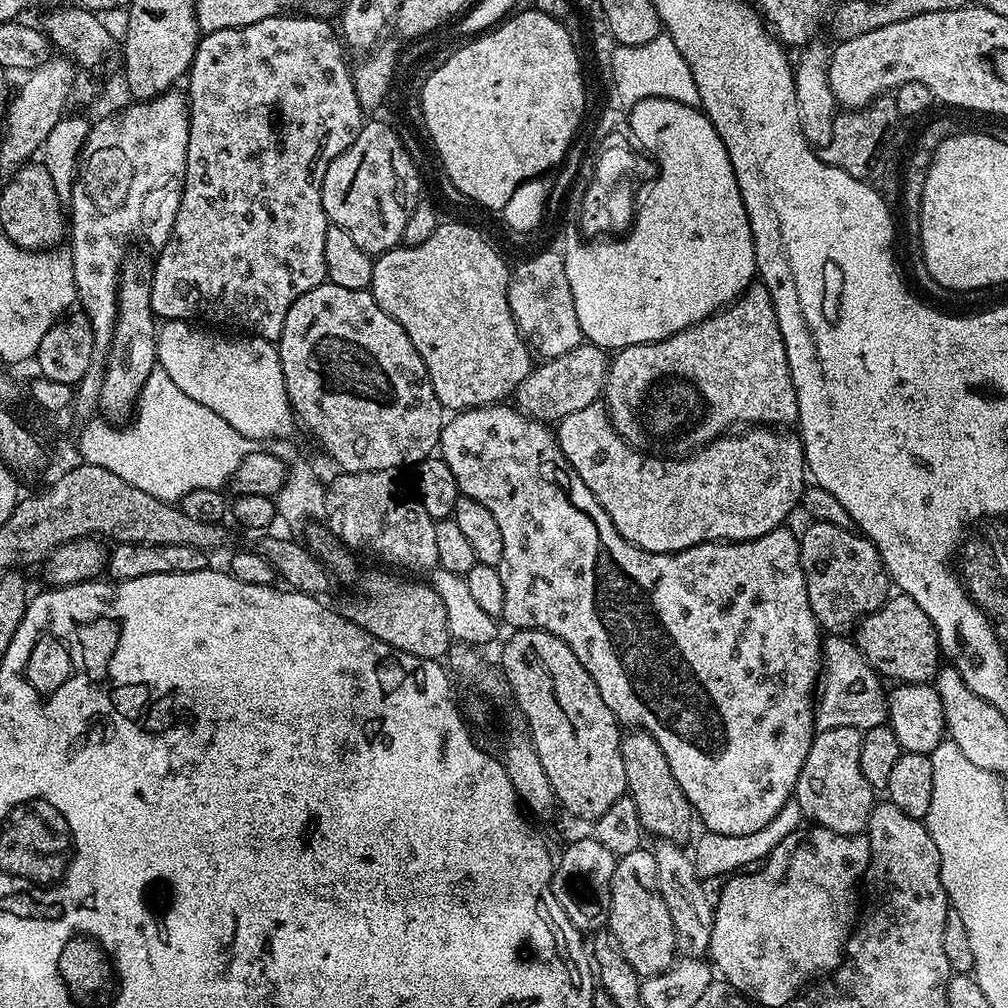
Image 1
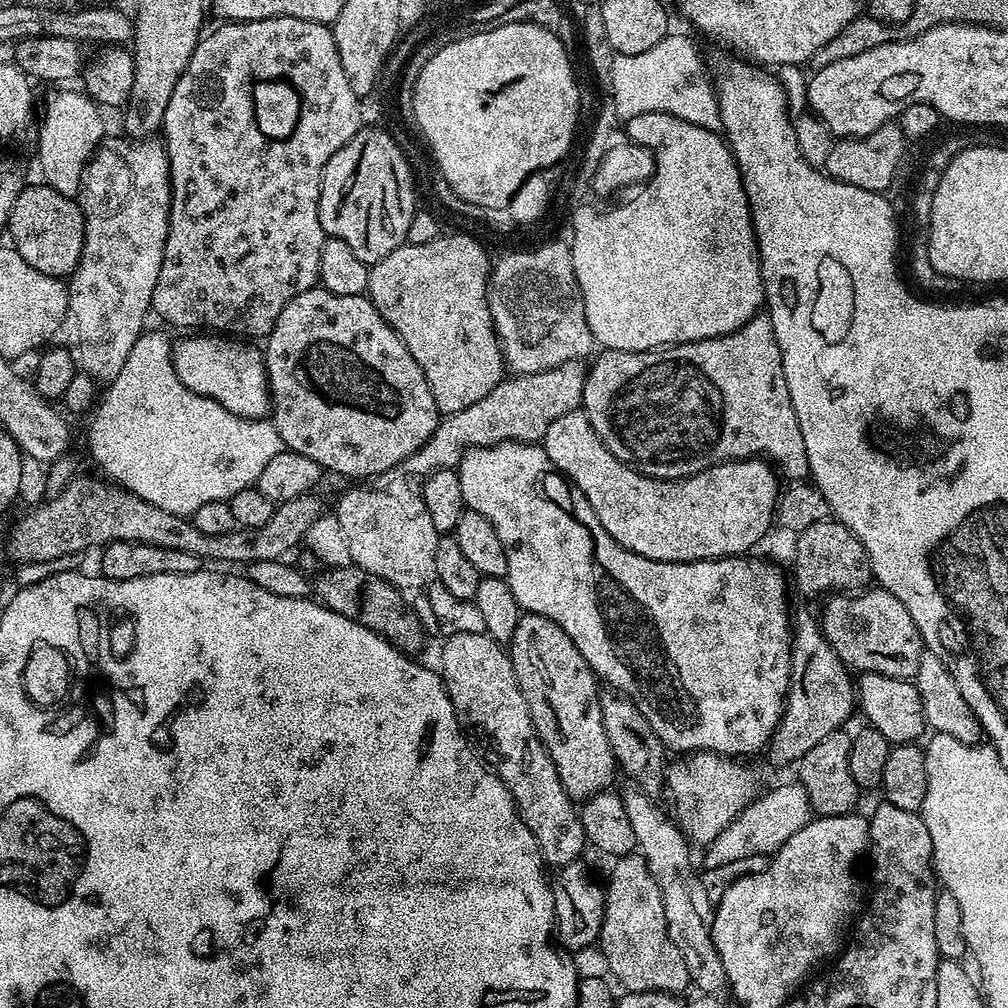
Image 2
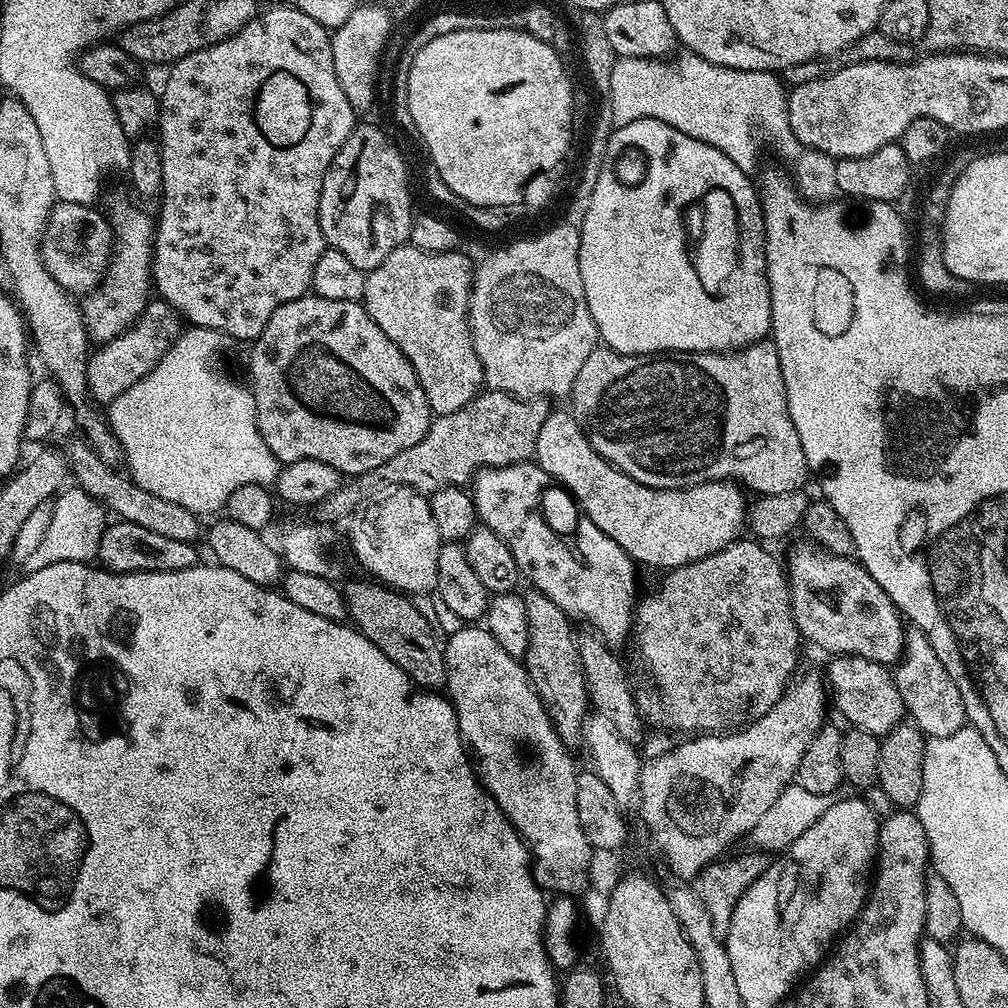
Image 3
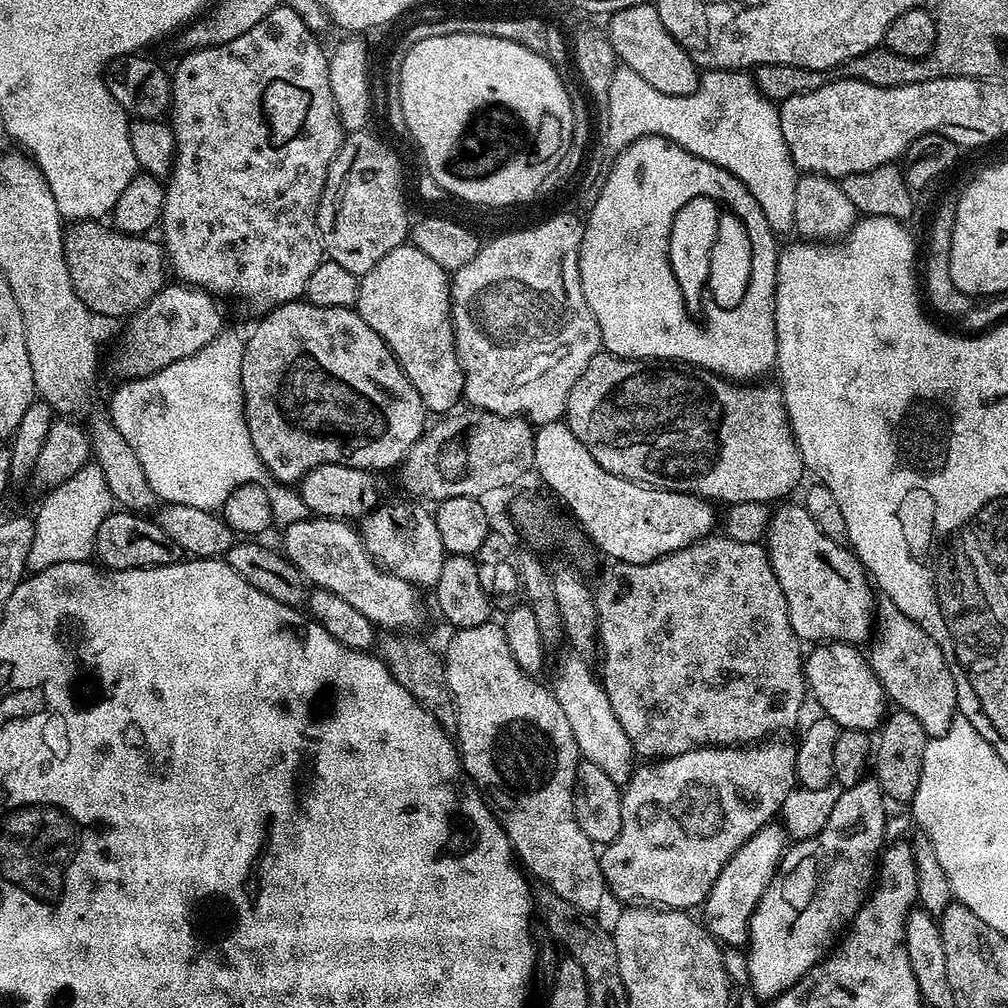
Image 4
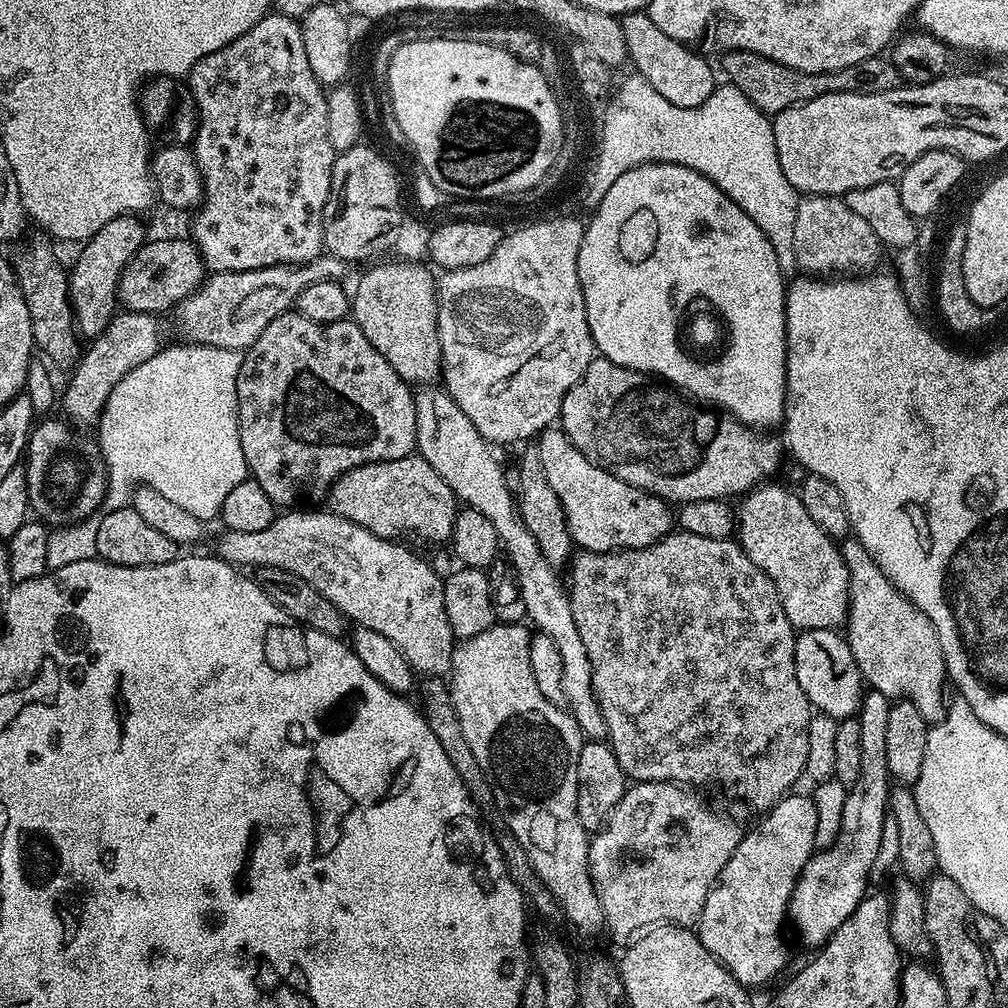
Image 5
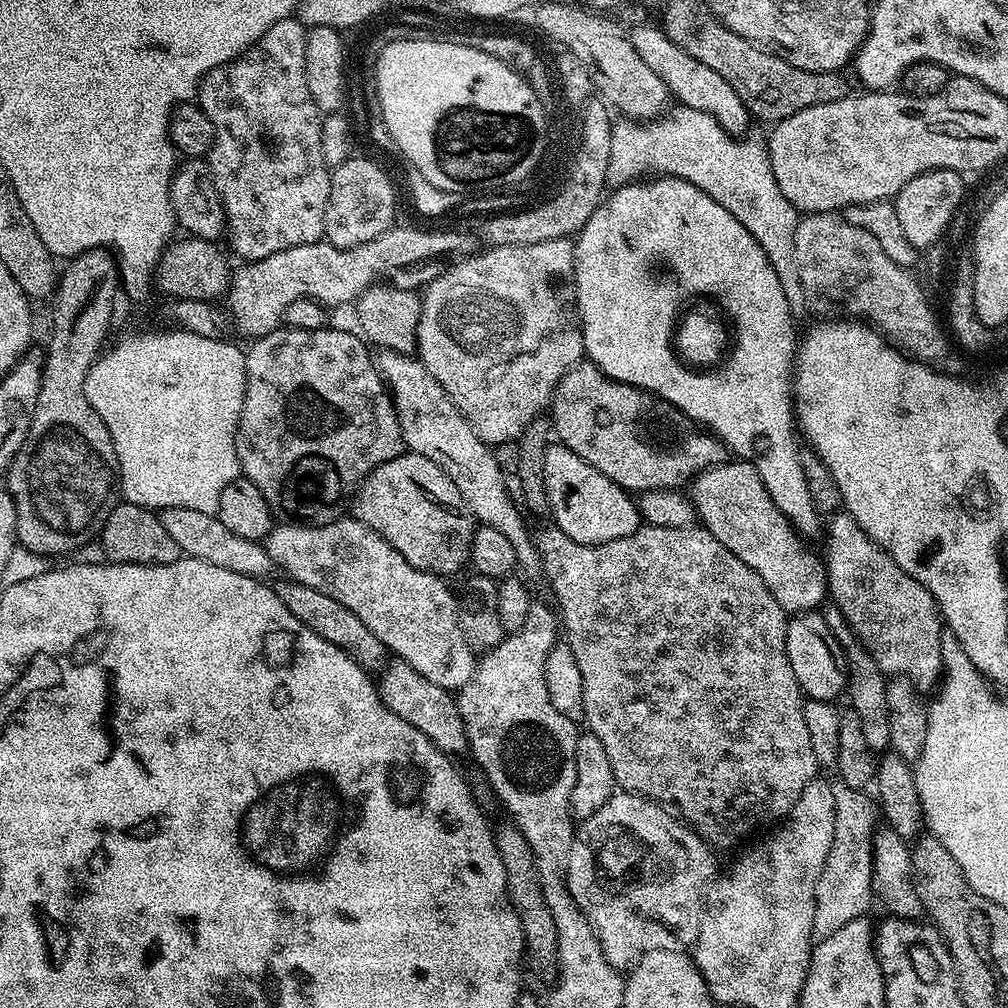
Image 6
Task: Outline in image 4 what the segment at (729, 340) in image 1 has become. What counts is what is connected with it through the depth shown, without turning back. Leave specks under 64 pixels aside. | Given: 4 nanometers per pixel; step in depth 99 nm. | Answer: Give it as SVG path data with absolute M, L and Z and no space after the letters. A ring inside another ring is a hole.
M602 350L597 356L590 358L590 366L582 370L582 378L578 378L578 382L574 382L574 390L570 390L566 423L574 438L578 438L578 442L582 442L582 446L586 446L590 454L594 454L594 462L598 462L598 466L610 470L610 474L635 480L637 484L649 484L651 488L665 488L671 492L691 492L693 496L703 496L709 502L725 500L724 504L728 506L742 502L780 502L791 497L788 495L796 487L801 487L800 479L806 476L806 469L784 405L784 395L775 383L764 383L768 382L733 382L723 376L715 376L713 372L707 372L704 368L695 368L693 364L629 360L627 356L613 356L611 352Z

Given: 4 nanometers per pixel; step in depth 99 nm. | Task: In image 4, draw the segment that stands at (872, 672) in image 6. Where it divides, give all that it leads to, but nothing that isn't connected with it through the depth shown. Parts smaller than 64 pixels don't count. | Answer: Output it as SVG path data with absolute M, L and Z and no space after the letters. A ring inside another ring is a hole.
M874 778L862 779L846 788L838 802L834 802L834 810L830 810L830 818L826 818L826 826L822 826L818 835L793 843L785 851L748 927L748 980L761 996L761 1001L775 1000L816 967L845 935L848 925L864 905L874 883L880 853L886 844L884 831L888 828L888 812L884 804L886 797L880 783Z

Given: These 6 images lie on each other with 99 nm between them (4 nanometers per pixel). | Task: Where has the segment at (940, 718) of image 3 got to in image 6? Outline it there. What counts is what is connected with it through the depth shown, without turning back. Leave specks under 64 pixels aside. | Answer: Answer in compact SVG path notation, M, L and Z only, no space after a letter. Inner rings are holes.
M841 510L827 521L826 536L828 532L828 556L826 555L826 571L828 574L828 591L831 603L846 618L860 639L862 646L874 658L881 672L889 677L907 676L910 683L922 694L928 694L939 685L944 667L942 666L942 650L940 637L942 635L942 617L936 600L906 570L902 570L892 561L887 552L883 552L874 541L854 522L854 518Z

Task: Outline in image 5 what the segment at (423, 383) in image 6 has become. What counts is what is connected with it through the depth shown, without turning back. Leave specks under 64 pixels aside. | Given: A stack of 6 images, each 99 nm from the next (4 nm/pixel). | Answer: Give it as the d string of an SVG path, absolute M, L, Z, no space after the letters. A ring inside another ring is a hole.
M428 386L415 393L416 452L423 460L430 462L430 466L434 466L434 470L438 470L438 474L444 479L446 486L450 486L450 490L461 505L478 510L478 514L486 514L486 518L490 518L490 522L494 525L494 530L498 530L503 555L512 565L514 574L518 578L522 602L526 602L527 619L533 625L536 623L535 627L539 631L545 632L550 638L554 638L554 642L558 646L558 654L562 654L562 690L564 691L565 703L567 705L572 704L570 711L585 737L593 740L604 740L608 734L608 727L602 718L602 710L598 706L596 695L592 689L590 658L586 654L586 646L582 646L582 637L578 635L578 626L574 626L574 614L570 610L565 581L561 577L559 580L556 577L559 576L557 569L552 568L550 562L546 562L546 558L542 558L542 550L538 550L538 542L534 542L534 534L530 534L530 530L526 530L519 512L516 511L515 499L512 498L506 488L505 465L496 461L495 454L491 452L493 449L490 447L489 441L480 437L476 427L470 422L470 418L466 418L466 414L462 414L462 410L452 401L447 391L437 388L436 386Z

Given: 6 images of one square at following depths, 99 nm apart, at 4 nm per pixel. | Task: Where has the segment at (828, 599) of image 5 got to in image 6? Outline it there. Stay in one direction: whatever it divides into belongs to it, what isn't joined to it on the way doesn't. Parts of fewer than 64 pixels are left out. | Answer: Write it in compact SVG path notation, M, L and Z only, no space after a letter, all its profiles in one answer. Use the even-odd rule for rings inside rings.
M739 458L731 462L715 464L699 472L691 481L690 499L699 523L714 534L730 554L742 558L742 562L766 582L766 590L774 594L785 613L799 614L819 609L829 595L825 561L821 557L819 560L804 545L807 544L805 537L797 532L786 514L774 506L762 478L758 478L756 467Z

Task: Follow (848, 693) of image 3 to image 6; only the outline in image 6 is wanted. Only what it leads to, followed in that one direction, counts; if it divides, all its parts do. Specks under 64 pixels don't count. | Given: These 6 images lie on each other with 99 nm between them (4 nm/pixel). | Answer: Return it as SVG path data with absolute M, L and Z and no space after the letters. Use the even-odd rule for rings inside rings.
M819 611L801 612L793 615L788 621L786 630L786 654L790 658L790 666L794 670L794 678L798 678L801 692L809 700L835 701L836 695L845 691L848 682L848 667L842 654L842 646L830 634L823 615Z

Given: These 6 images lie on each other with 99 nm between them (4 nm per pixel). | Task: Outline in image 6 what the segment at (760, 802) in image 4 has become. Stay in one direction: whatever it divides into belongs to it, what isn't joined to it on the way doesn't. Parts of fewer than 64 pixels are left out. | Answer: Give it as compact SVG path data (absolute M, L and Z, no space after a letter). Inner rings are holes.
M617 790L573 835L568 892L586 913L604 957L617 970L624 970L634 960L632 935L647 920L669 924L676 932L695 933L706 889L718 872L715 855L710 845L665 805Z

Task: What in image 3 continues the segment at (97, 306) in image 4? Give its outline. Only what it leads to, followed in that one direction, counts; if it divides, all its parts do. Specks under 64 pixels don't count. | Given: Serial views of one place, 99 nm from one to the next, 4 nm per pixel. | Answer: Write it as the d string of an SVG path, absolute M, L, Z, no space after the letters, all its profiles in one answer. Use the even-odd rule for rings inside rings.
M65 200L53 204L48 225L44 228L44 238L40 242L42 262L50 278L76 298L83 298L96 289L112 256L114 237L109 217L94 209L87 204Z

